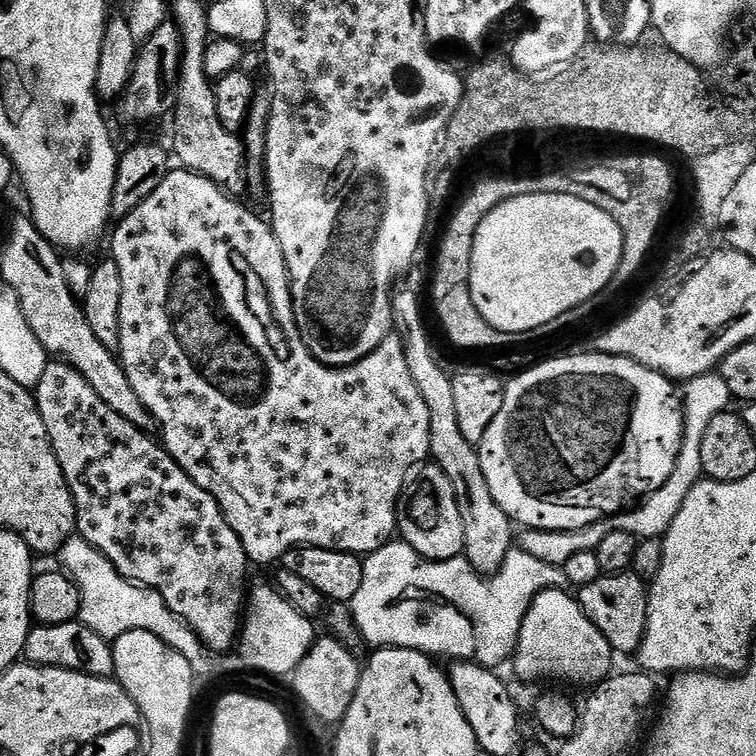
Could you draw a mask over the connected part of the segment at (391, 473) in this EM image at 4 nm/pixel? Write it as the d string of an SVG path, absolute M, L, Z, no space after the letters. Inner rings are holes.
M177 167L175 170L170 170L166 174L166 178L162 178L162 182L158 186L158 190L154 190L154 194L150 194L150 198L146 198L146 202L142 202L142 206L135 208L129 216L123 217L119 221L120 224L116 228L116 233L112 236L112 252L110 258L114 262L118 262L118 271L122 273L122 302L118 306L118 334L120 335L120 346L118 349L118 359L124 368L126 378L130 378L130 386L134 390L134 394L138 394L138 398L142 402L142 406L146 406L146 410L152 413L153 421L160 428L159 439L162 441L165 450L168 451L174 458L174 462L178 462L178 466L182 466L182 470L186 470L186 474L190 474L190 478L194 482L198 482L198 486L202 486L202 490L206 490L218 502L218 506L222 510L222 514L226 518L226 522L230 522L230 530L234 530L234 534L238 534L238 538L242 542L242 546L246 550L249 561L253 565L256 564L272 564L283 561L284 556L294 547L307 546L310 548L325 548L326 550L338 550L339 552L349 552L355 556L363 557L365 554L371 554L380 549L383 544L389 543L388 536L397 531L396 526L396 504L400 500L400 491L404 485L404 479L408 477L408 472L415 468L418 464L423 464L430 456L430 410L426 410L426 402L422 402L422 394L418 394L418 386L414 382L414 378L410 378L410 366L406 366L406 354L399 336L389 334L385 340L378 345L373 352L363 356L358 362L354 362L345 368L331 368L322 362L318 362L310 354L310 350L302 342L300 331L296 325L296 315L292 309L292 292L288 288L288 271L286 270L286 262L282 254L282 246L278 242L278 238L272 232L271 223L267 219L264 220L260 216L255 216L250 209L244 204L239 204L235 195L229 194L224 189L219 188L213 180L206 178L197 172L189 172L186 168Z

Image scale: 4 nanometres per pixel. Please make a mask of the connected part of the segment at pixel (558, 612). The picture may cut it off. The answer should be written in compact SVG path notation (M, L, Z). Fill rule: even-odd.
M560 586L548 588L538 593L528 607L520 635L516 637L516 676L520 680L561 680L564 684L595 686L613 671L614 653L602 630L598 630L598 626L594 626L594 622L590 622L590 618L582 610L579 599L571 591L568 593L563 590L568 591Z

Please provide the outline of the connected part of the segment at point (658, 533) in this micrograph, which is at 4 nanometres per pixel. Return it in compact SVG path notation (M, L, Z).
M715 371L702 374L698 378L687 381L682 388L682 407L684 409L684 441L680 447L678 458L674 462L674 468L670 470L670 476L658 490L654 490L649 496L643 497L631 510L617 511L615 516L608 516L604 520L594 522L585 528L570 530L569 532L547 532L537 528L529 528L521 531L518 536L519 551L532 554L541 562L563 566L571 555L578 554L581 550L595 550L598 542L606 538L606 534L625 532L634 534L637 541L655 540L663 537L667 532L670 522L674 522L675 515L682 508L682 502L686 502L686 494L694 490L694 486L704 476L702 470L702 434L706 434L706 426L719 412L729 411L734 397L730 394L730 388Z

